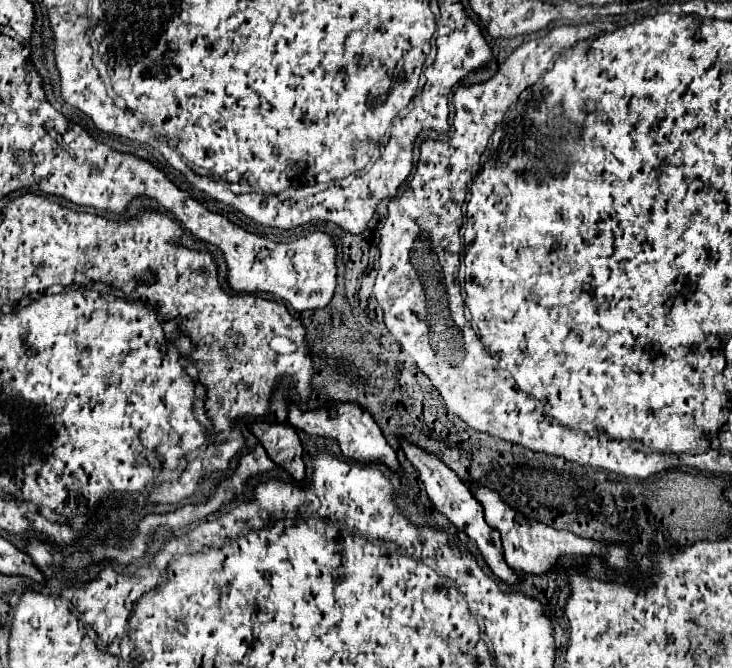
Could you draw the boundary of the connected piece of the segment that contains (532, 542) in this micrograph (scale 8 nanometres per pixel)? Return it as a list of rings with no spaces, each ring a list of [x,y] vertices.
[[[467,480],[469,490],[473,494],[473,498],[483,506],[483,514],[485,514],[485,522],[493,528],[497,528],[501,532],[501,540],[503,540],[503,558],[505,562],[517,570],[517,572],[525,572],[525,574],[545,574],[549,572],[557,558],[561,556],[601,556],[605,558],[605,562],[613,568],[619,570],[629,570],[631,562],[627,560],[627,548],[619,546],[619,544],[607,544],[607,542],[597,542],[597,540],[587,540],[587,538],[579,538],[571,532],[563,532],[563,530],[555,530],[539,520],[531,520],[525,518],[523,514],[519,514],[517,510],[513,510],[507,502],[501,500],[499,492],[479,484],[477,480]]]

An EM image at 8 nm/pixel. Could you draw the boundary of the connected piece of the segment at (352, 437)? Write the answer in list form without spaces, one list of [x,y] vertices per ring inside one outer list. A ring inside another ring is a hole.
[[[329,402],[327,406],[321,406],[317,410],[299,410],[297,404],[289,404],[287,406],[287,422],[293,428],[299,428],[307,434],[313,436],[327,436],[339,442],[343,456],[353,458],[353,460],[361,460],[361,462],[383,462],[387,464],[391,470],[399,470],[399,462],[397,456],[393,452],[393,448],[387,444],[381,428],[377,426],[377,422],[373,420],[373,416],[361,408],[361,404],[357,402]]]

